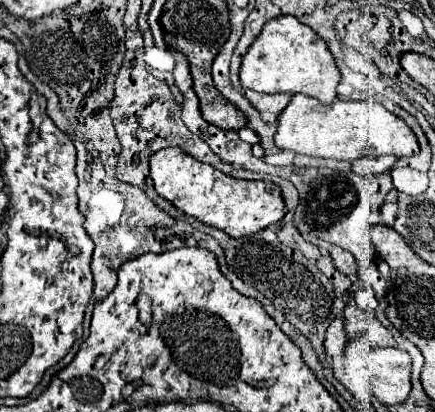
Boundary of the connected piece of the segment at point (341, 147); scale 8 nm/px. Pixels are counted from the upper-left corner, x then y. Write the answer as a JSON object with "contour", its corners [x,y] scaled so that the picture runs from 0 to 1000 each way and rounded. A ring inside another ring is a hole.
{"contour":[[[674,231],[655,269],[641,279],[641,308],[632,323],[632,352],[641,362],[669,362],[692,376],[720,381],[761,381],[784,391],[816,391],[821,381],[848,376],[949,376],[963,371],[963,347],[949,318],[894,274],[876,250],[848,240],[839,245],[770,245],[761,255],[743,255],[706,231]]]}

